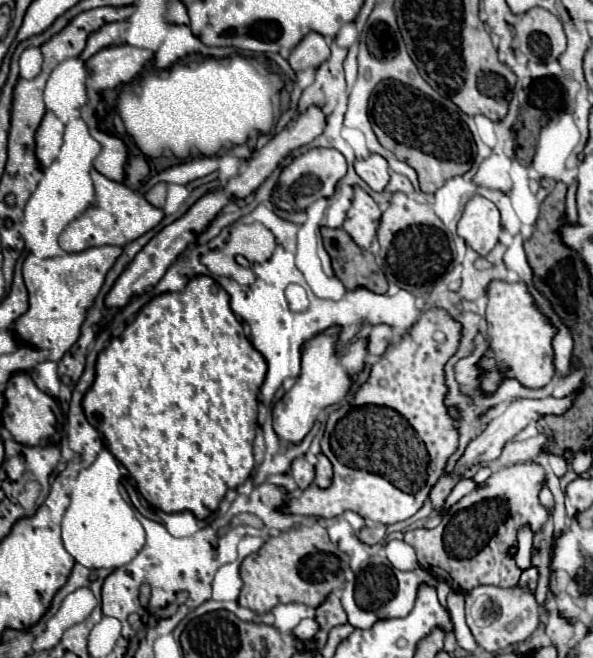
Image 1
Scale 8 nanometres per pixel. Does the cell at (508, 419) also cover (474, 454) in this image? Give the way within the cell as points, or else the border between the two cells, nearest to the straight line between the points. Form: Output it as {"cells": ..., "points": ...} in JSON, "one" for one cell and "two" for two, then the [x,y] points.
{"cells":"one","points":[[490,437]]}

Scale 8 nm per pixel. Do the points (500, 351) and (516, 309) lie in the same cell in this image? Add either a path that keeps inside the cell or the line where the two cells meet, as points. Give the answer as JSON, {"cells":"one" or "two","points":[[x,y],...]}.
{"cells":"one","points":[[510,332]]}

